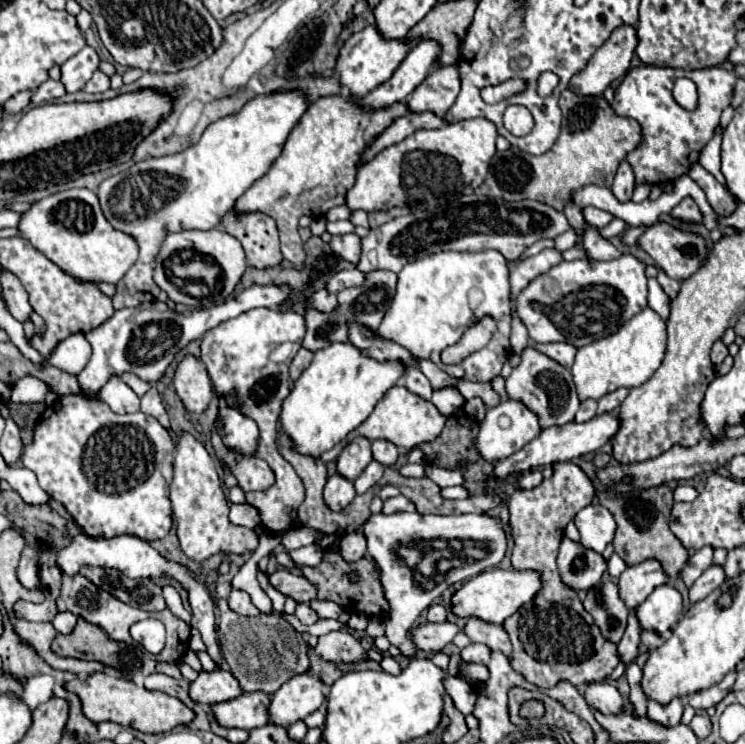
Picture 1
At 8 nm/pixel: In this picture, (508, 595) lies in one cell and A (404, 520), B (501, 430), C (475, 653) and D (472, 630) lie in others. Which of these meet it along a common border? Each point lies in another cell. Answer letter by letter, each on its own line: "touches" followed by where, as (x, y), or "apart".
A: touches (479, 573)
B: apart
C: apart
D: touches (485, 620)

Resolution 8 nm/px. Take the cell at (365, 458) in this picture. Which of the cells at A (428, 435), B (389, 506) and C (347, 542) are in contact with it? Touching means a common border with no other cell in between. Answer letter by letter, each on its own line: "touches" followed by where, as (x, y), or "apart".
A: touches (359, 436)
B: apart
C: apart

